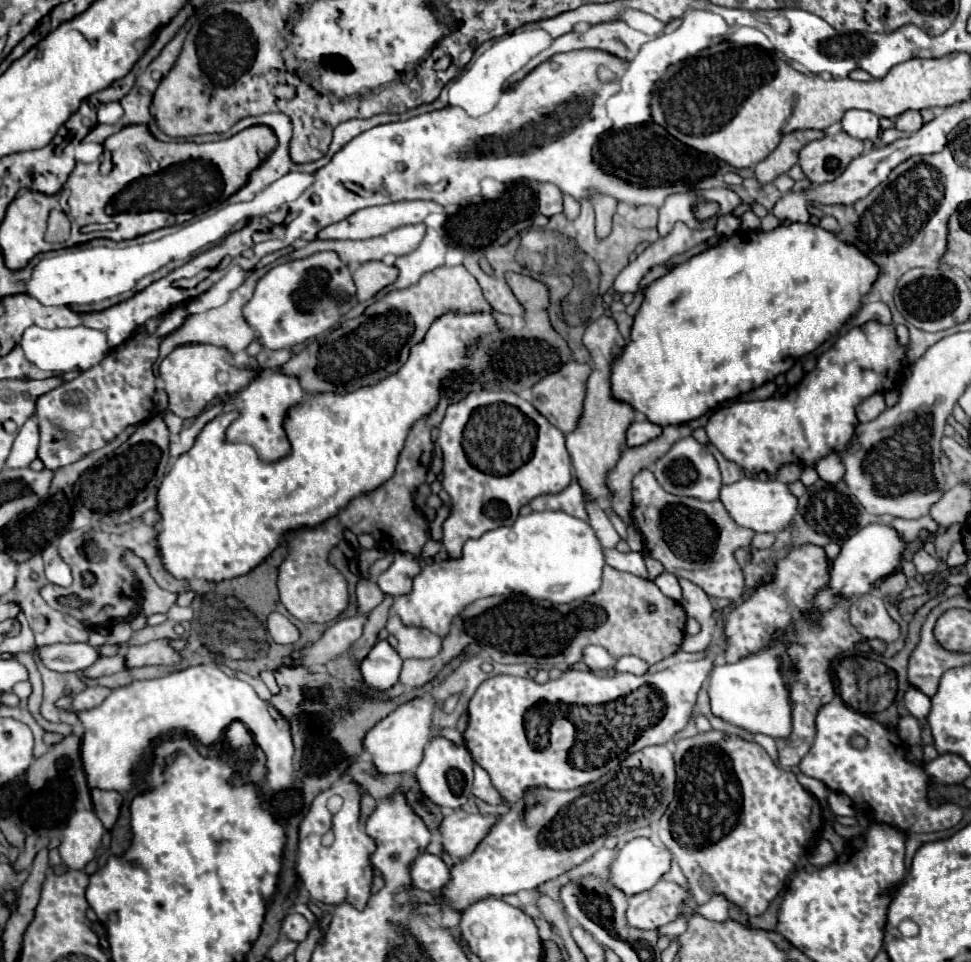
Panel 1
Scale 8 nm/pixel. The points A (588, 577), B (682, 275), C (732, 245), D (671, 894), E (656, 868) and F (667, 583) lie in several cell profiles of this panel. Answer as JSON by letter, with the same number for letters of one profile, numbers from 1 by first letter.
{"A":1,"B":2,"C":2,"D":3,"E":4,"F":5}

